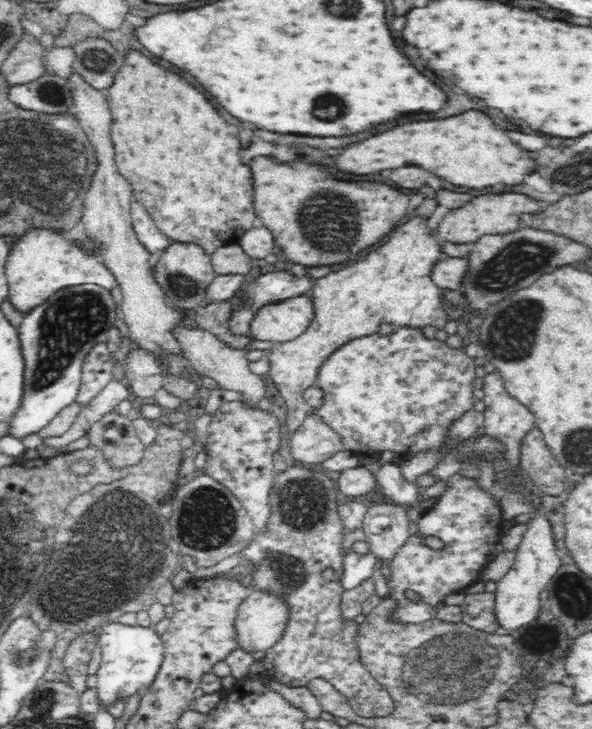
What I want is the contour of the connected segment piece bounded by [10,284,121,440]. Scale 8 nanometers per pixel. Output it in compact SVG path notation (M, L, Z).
M79 284L61 288L49 296L46 302L35 306L25 315L18 329L24 360L26 360L25 400L22 402L21 410L10 420L10 428L12 428L10 436L18 440L38 433L60 410L64 410L76 400L88 355L99 345L107 344L110 338L108 334L112 328L121 326L118 302L114 300L109 288L99 284Z

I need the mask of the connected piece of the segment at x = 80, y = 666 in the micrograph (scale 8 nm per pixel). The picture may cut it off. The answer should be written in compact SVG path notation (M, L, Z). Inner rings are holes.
M80 636L78 640L74 640L66 654L66 673L74 681L74 689L79 697L87 690L87 665L96 640L98 640L96 636Z

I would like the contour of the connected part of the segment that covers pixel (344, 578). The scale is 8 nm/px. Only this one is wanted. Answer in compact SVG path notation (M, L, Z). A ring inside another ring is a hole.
M351 553L341 562L341 574L339 575L340 587L342 591L350 592L357 587L362 586L366 580L375 578L376 575L376 559L371 553L365 556L358 556Z

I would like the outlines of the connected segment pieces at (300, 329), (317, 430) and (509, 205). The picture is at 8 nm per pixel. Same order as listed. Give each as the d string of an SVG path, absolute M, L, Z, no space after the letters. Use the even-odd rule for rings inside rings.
M293 296L261 307L250 323L250 335L260 342L286 343L306 332L315 315L314 297Z
M309 415L296 433L287 441L294 465L308 468L322 464L342 450L338 437L315 416Z
M486 194L474 198L464 208L450 212L438 226L438 234L443 242L454 244L470 244L478 242L482 236L498 236L518 230L520 216L526 212L542 212L542 202L524 196L524 194Z

